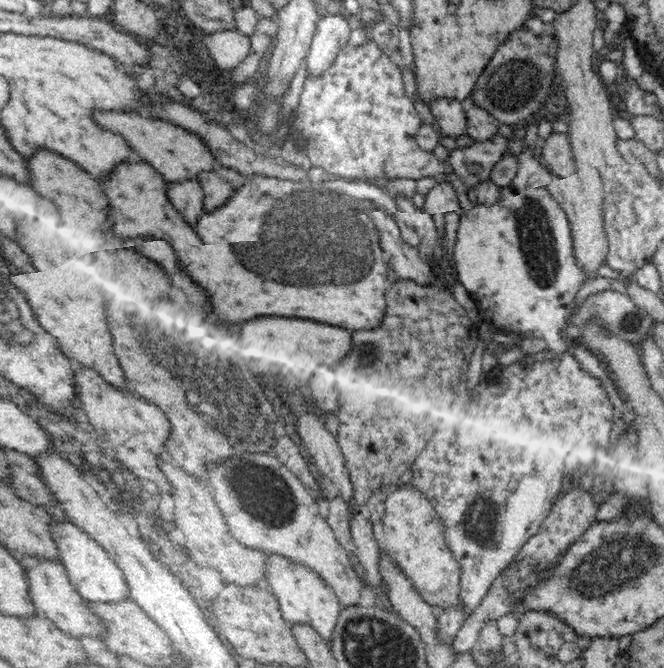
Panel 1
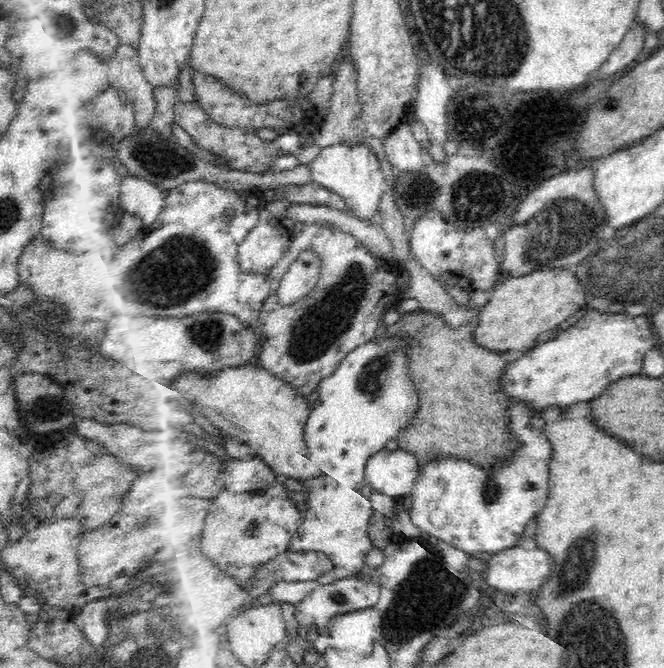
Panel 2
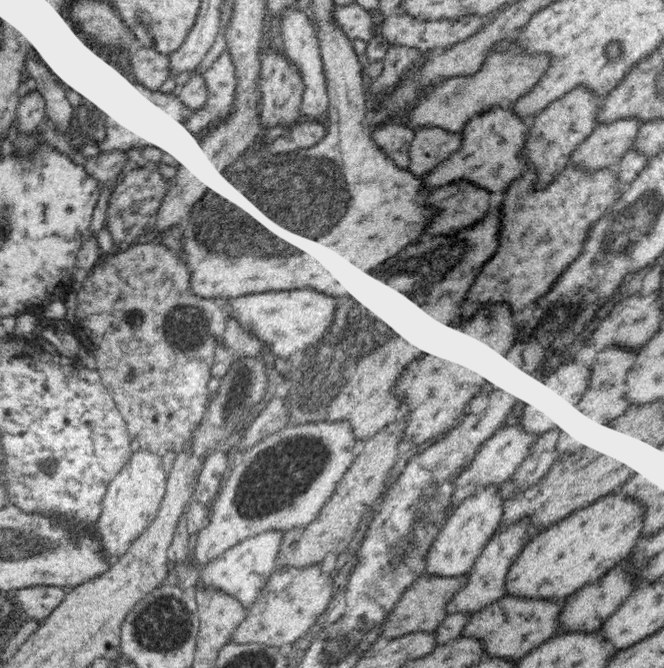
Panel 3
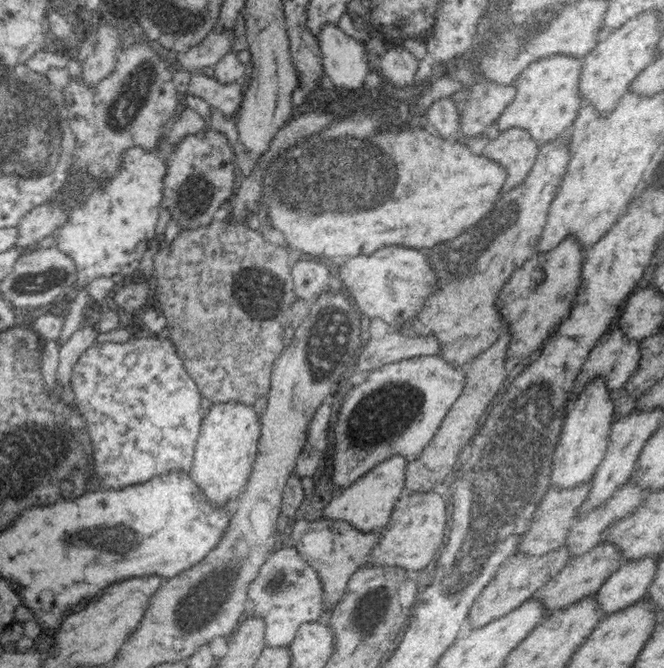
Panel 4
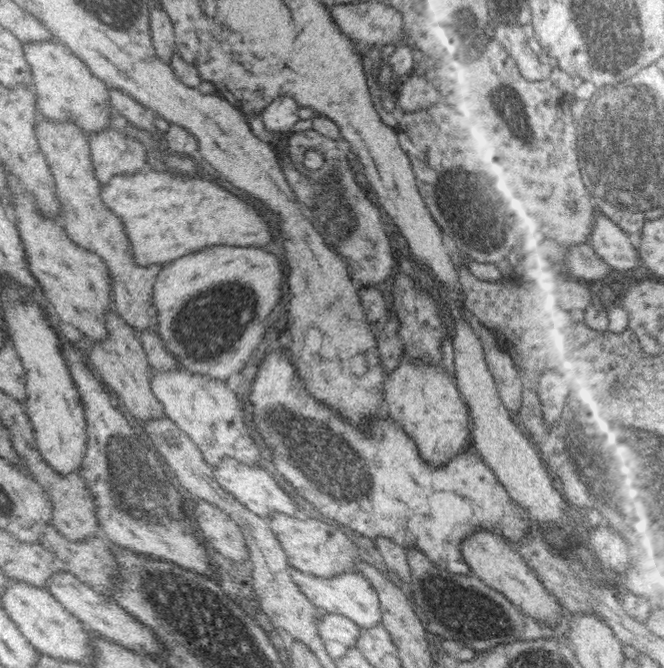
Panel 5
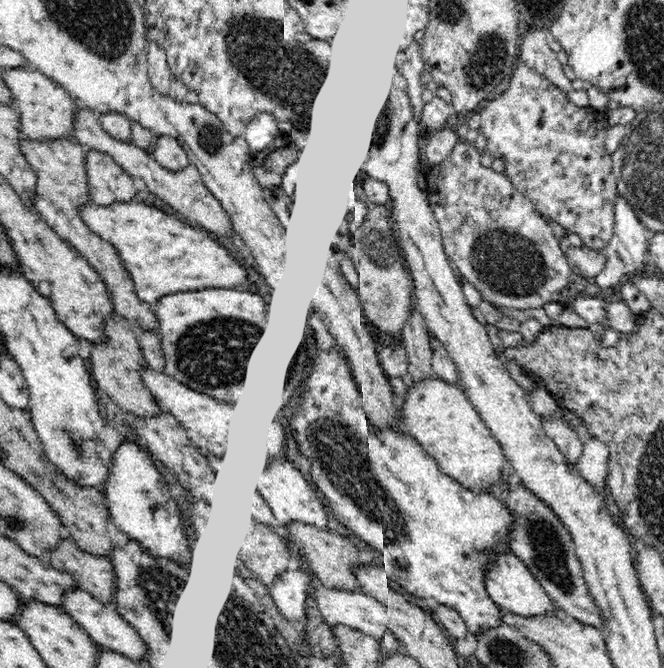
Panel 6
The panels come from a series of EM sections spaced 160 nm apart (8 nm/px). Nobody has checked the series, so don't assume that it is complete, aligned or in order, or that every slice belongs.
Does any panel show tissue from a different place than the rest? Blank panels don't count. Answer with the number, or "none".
2

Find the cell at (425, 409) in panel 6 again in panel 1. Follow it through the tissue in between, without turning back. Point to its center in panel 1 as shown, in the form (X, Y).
(414, 539)

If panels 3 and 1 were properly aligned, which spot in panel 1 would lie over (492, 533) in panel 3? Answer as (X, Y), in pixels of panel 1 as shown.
(34, 539)

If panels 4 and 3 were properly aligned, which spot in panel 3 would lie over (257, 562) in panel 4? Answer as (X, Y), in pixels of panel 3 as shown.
(155, 596)

